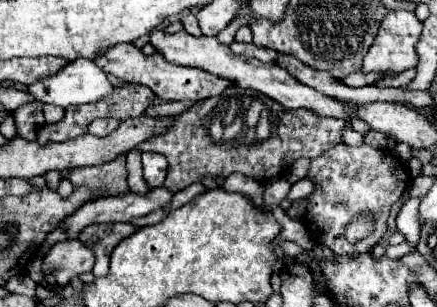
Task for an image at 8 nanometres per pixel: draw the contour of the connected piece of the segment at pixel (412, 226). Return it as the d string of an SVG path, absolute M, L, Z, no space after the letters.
M420 198L409 199L399 211L396 217L397 229L402 232L409 242L409 252L415 252L415 246L419 244L420 224L418 218L418 207Z

